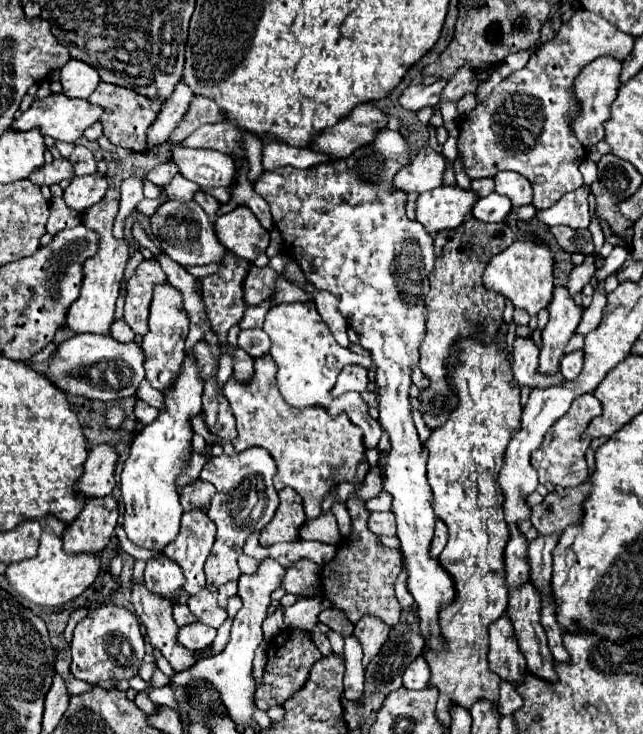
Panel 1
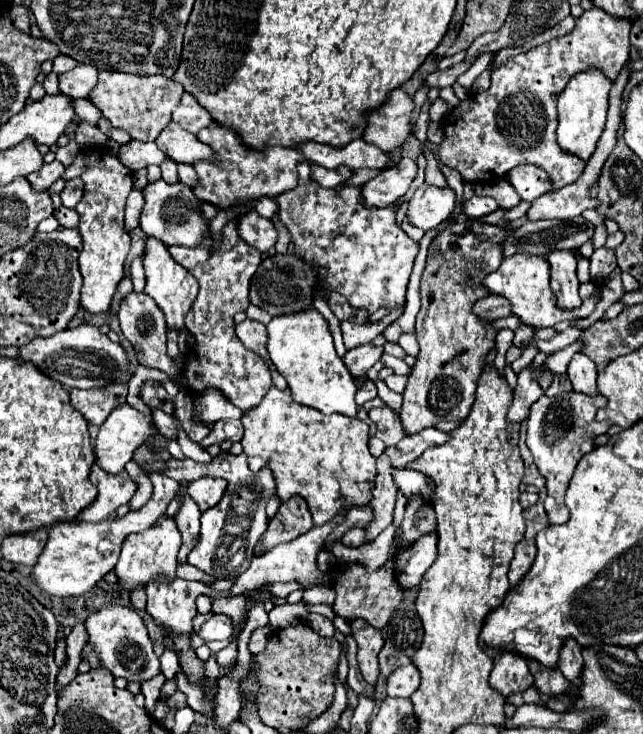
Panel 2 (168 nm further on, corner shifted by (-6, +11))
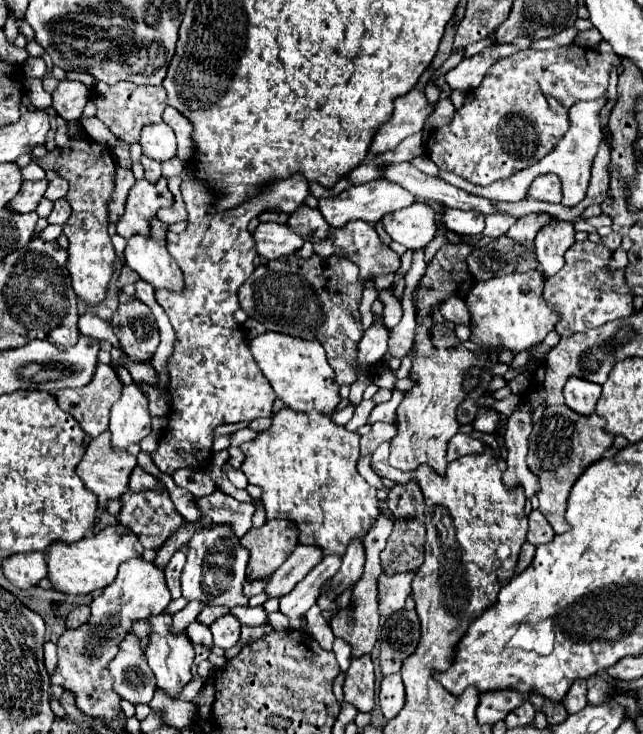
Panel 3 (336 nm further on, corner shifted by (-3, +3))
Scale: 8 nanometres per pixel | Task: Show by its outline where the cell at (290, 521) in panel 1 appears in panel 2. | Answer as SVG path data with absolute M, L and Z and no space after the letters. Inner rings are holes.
M291 497L289 501L281 503L277 515L269 519L267 531L259 539L259 545L255 547L255 553L265 553L273 549L275 545L293 541L295 537L307 533L313 527L311 513L307 509L307 503L303 497Z

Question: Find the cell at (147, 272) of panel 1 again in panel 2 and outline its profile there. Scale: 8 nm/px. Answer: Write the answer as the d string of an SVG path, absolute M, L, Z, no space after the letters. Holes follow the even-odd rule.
M129 293L119 309L119 323L123 335L131 341L135 349L141 351L139 363L145 367L163 369L167 373L179 373L179 367L167 357L167 325L163 325L163 313L159 313L159 307L147 293Z

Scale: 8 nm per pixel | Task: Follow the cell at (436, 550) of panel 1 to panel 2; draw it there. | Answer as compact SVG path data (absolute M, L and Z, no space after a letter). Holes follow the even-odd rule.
M437 531L423 535L419 541L411 545L409 551L395 555L395 571L399 583L409 589L421 583L421 577L437 559Z

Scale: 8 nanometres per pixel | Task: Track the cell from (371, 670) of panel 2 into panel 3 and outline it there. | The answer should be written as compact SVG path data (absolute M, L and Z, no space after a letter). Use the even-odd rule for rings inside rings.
M370 655L350 661L344 681L344 699L360 713L370 713L374 709L374 665Z

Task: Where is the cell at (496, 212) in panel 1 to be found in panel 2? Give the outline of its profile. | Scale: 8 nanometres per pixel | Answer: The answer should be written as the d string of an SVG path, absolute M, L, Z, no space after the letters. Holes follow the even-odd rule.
M475 195L471 197L467 203L465 203L465 215L471 217L471 219L479 219L479 217L485 217L489 213L493 213L495 209L499 209L499 203L493 199L493 197L481 197L481 195Z

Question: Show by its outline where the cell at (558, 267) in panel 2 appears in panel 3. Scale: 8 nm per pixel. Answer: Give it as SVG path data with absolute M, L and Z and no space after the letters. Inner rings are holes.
M550 219L536 235L536 255L544 275L558 273L564 267L564 251L574 243L574 227L570 221Z

